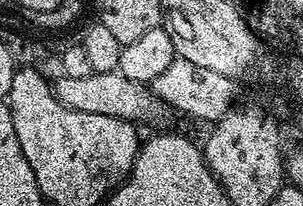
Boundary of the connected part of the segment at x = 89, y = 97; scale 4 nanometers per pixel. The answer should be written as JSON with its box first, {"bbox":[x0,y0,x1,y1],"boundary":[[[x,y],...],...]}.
{"bbox":[54,71,170,125],"boundary":[[[93,71],[86,77],[70,77],[61,74],[59,78],[60,80],[55,80],[54,83],[58,101],[75,111],[102,113],[110,117],[126,119],[133,125],[160,123],[167,115],[170,115],[170,108],[152,92],[149,84],[130,81],[130,77],[122,77],[119,71],[111,71],[110,73]]]}

